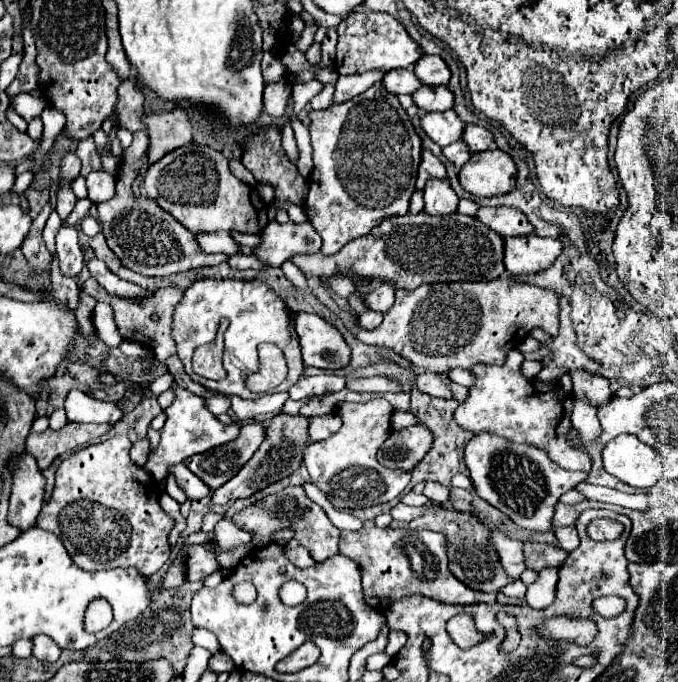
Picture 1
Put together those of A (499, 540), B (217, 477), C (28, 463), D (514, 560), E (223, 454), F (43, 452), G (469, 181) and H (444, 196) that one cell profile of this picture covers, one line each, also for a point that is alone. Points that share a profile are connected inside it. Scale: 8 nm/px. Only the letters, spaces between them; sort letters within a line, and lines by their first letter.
A D
B E
C
F
G
H

